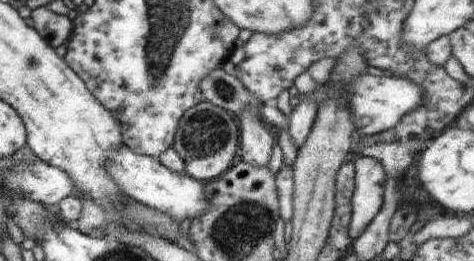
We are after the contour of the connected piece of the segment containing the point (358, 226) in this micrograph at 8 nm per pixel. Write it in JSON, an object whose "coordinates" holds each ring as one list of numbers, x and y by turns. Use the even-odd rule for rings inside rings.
{"coordinates":[[354,157,353,168,355,182,348,228,351,240,355,240,381,210,387,177,383,165,373,157]]}

